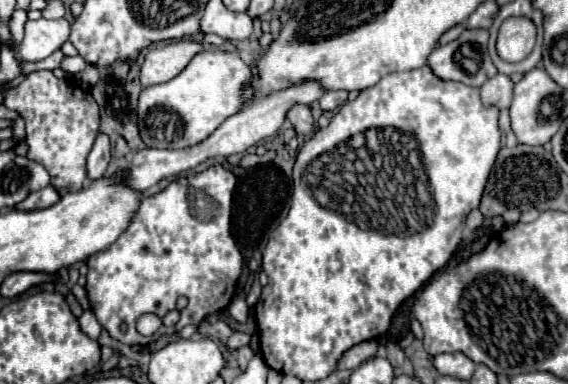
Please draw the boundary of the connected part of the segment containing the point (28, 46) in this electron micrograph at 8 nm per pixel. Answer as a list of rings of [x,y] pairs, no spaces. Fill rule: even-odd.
[[[65,17],[51,21],[49,19],[27,21],[25,39],[17,49],[21,61],[41,61],[49,57],[69,39],[69,29],[71,23]]]

